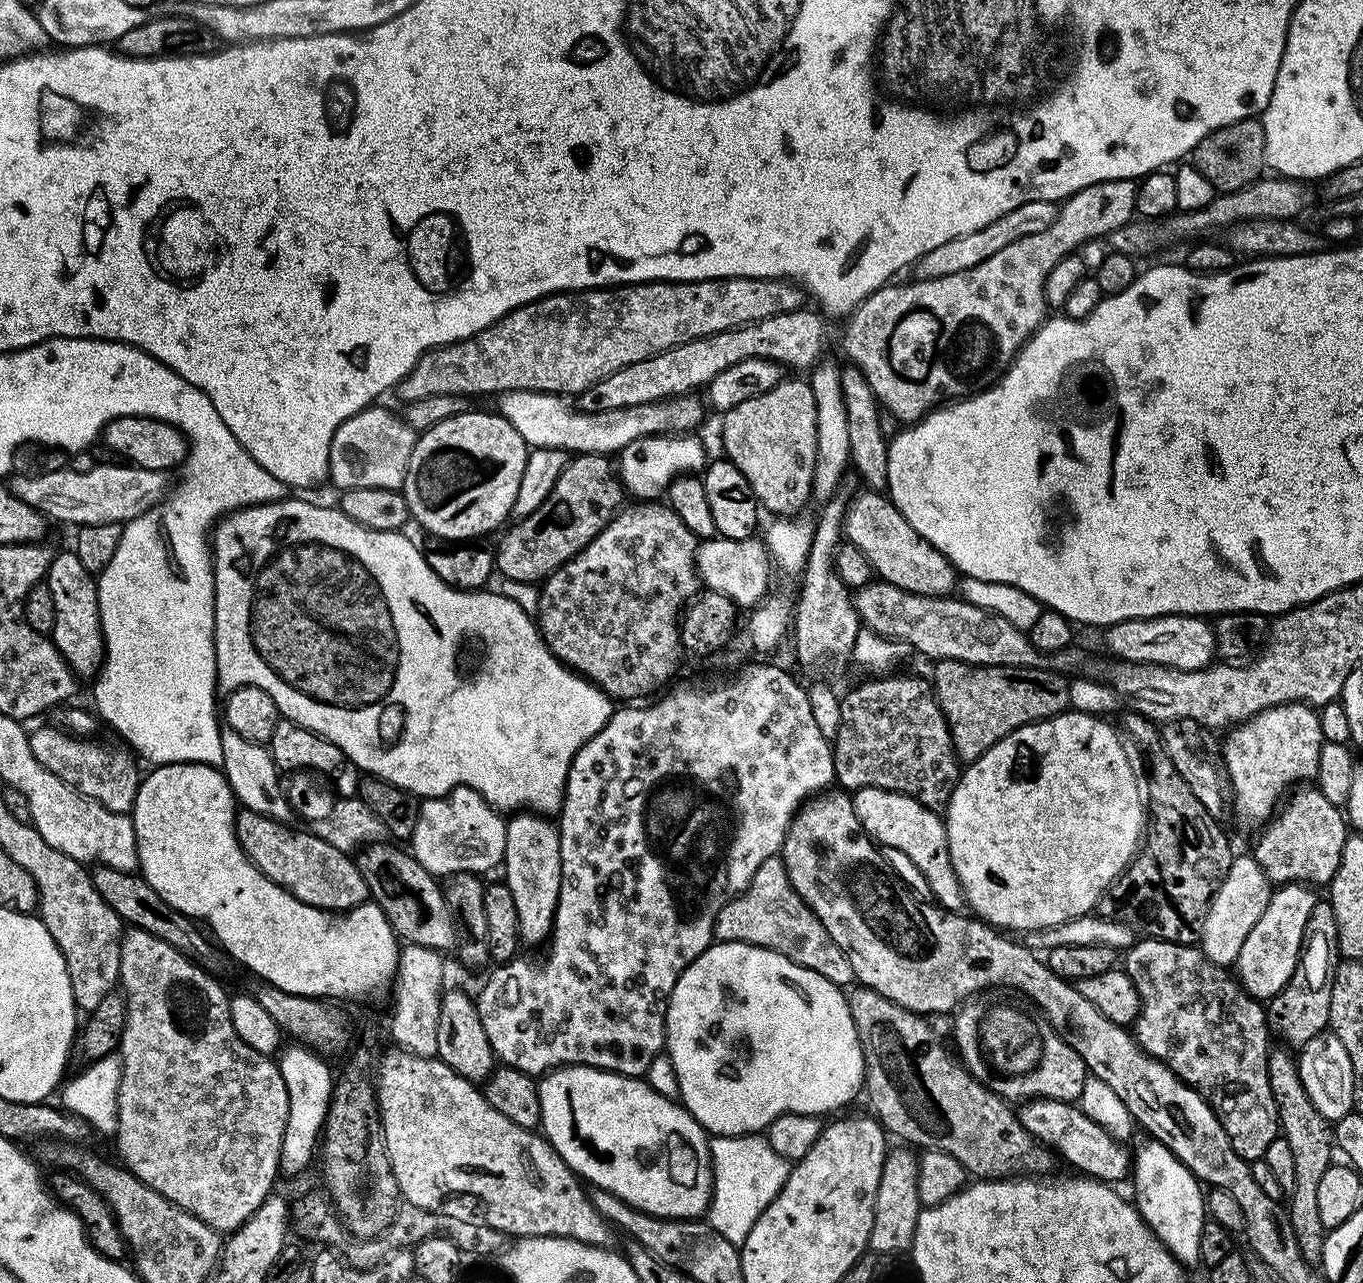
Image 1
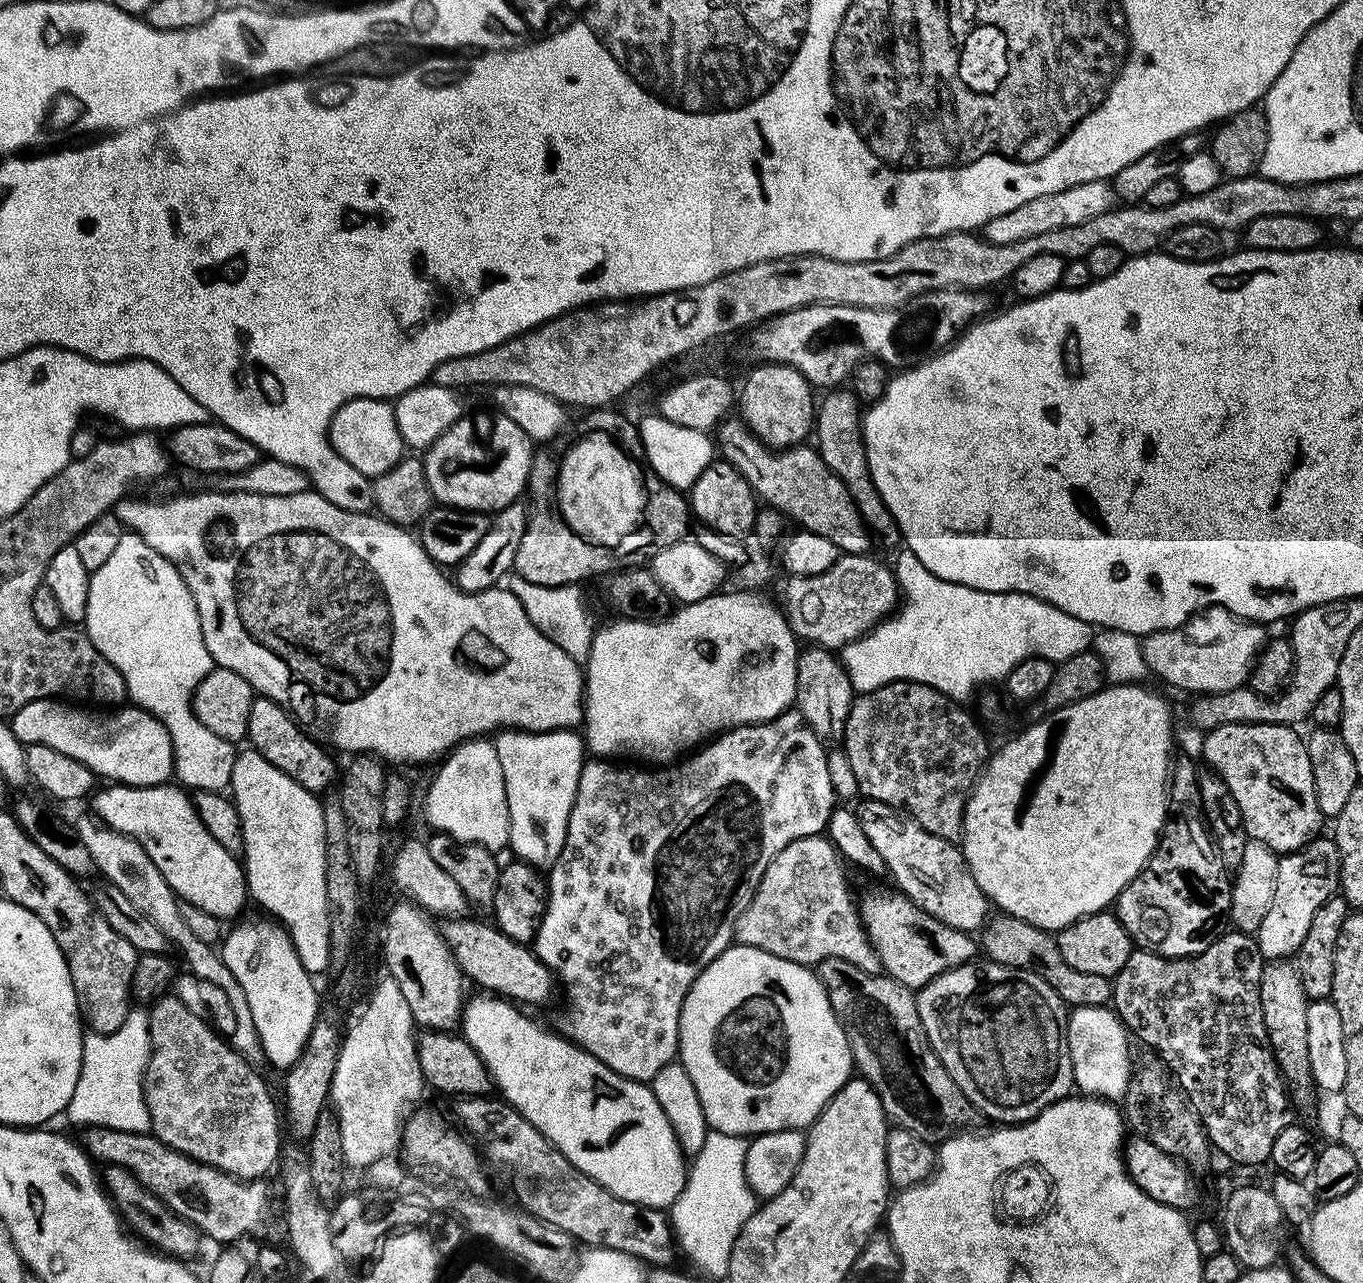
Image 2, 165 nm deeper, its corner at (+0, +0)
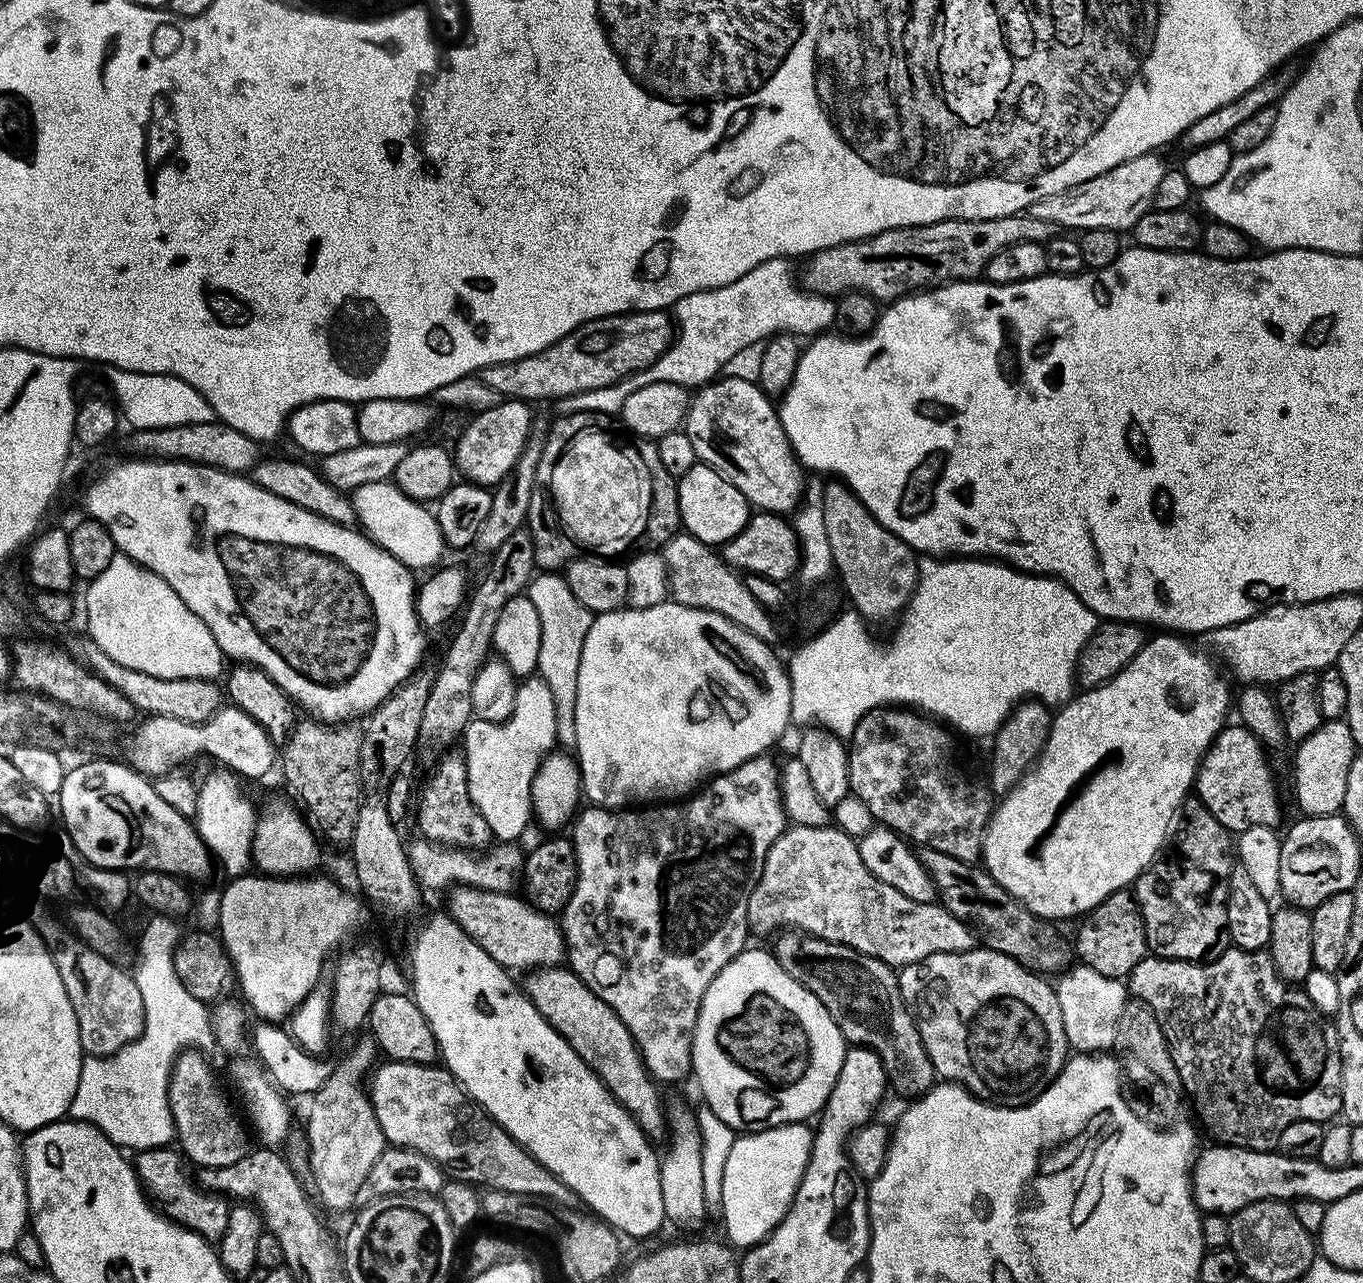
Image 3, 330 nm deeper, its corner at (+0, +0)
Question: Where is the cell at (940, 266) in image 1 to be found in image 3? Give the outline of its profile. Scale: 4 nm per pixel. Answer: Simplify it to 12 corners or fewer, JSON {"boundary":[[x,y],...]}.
{"boundary":[[1147,152],[1046,194],[1026,212],[1061,230],[1124,234],[1166,163]]}

